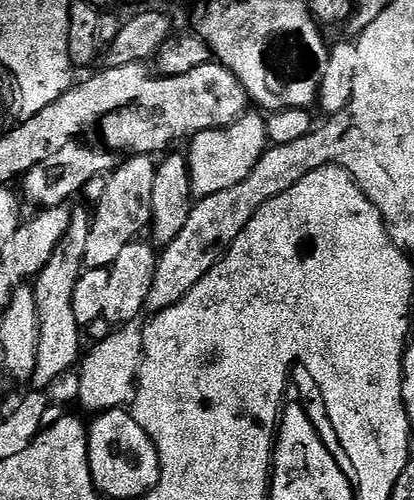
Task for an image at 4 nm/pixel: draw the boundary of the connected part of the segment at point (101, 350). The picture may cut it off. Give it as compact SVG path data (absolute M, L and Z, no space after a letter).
M123 325L107 335L91 352L82 356L79 373L79 403L87 411L100 413L130 404L135 398L139 369L143 366L143 332L135 325Z

